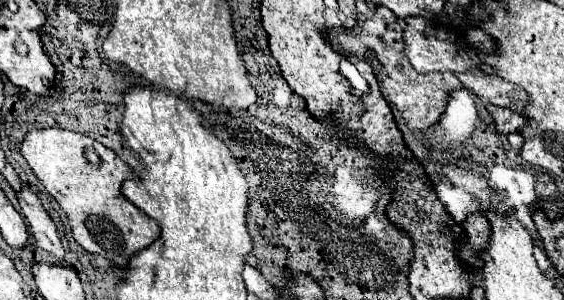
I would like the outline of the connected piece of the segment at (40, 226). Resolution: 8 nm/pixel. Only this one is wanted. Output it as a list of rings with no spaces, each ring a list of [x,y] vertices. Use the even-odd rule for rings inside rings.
[[[23,188],[17,192],[17,202],[25,216],[25,222],[29,224],[29,234],[33,234],[33,238],[35,238],[35,244],[39,248],[47,250],[49,254],[63,258],[65,250],[57,236],[57,228],[55,228],[53,220],[49,218],[49,214],[45,212],[39,198],[29,188]]]

